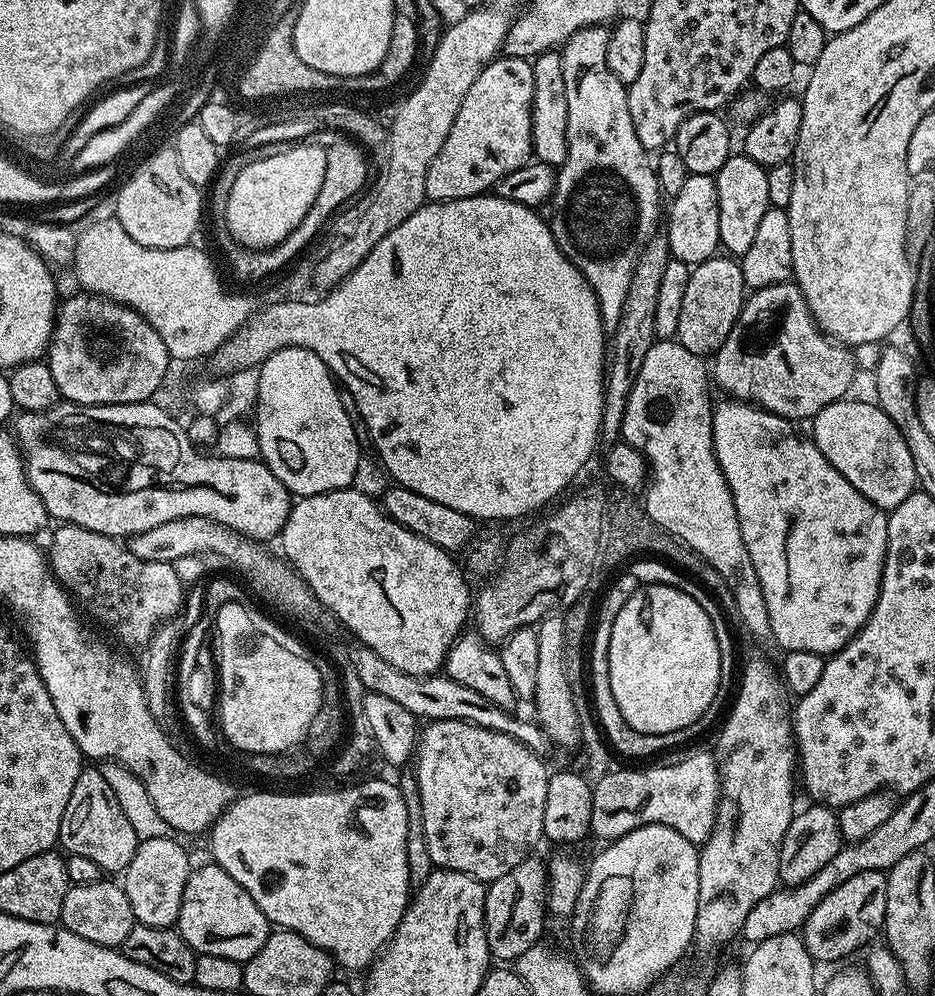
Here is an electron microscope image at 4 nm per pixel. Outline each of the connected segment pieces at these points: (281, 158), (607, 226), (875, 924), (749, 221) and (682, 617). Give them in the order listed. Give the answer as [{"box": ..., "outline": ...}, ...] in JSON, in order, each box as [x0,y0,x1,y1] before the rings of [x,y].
[{"box":[225,142,326,248],"outline":[[[297,142],[293,151],[250,163],[235,179],[226,206],[225,222],[231,239],[246,248],[272,248],[281,244],[286,234],[306,218],[310,206],[314,206],[314,198],[318,198],[318,190],[322,190],[322,178],[326,178],[326,148],[318,145]]]},{"box":[550,26,662,333],"outline":[[[604,26],[583,28],[562,45],[562,74],[566,78],[566,106],[570,109],[568,153],[566,162],[556,173],[556,188],[550,201],[552,216],[550,227],[554,242],[566,254],[566,258],[584,275],[586,282],[594,290],[605,333],[616,331],[622,317],[623,303],[629,293],[635,266],[645,246],[651,242],[662,224],[662,193],[653,157],[638,142],[634,134],[634,122],[630,122],[628,89],[610,70],[606,62],[609,29]]]},{"box":[802,872,887,965],"outline":[[[882,872],[854,874],[854,878],[846,878],[842,886],[834,886],[834,890],[810,910],[810,918],[806,918],[802,929],[802,939],[813,961],[823,965],[844,960],[851,952],[871,945],[876,935],[881,935],[886,918],[886,884],[887,878]]]},{"box":[714,154,770,258],"outline":[[[733,154],[714,174],[718,186],[718,234],[720,248],[729,257],[739,258],[750,250],[751,244],[762,223],[762,214],[770,206],[770,193],[766,182],[768,168],[754,162],[754,158],[743,154]]]},{"box":[610,585,720,734],"outline":[[[670,585],[637,587],[610,630],[610,690],[622,718],[642,734],[683,734],[712,708],[720,692],[718,642],[710,616],[694,598]]]}]

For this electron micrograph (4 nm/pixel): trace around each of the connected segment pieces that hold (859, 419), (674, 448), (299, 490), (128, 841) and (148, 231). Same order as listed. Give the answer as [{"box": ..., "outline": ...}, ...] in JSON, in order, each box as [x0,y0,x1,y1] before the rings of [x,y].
[{"box":[810,399,918,510],"outline":[[[852,399],[835,400],[830,402],[830,406],[822,406],[822,410],[818,410],[818,414],[810,421],[812,427],[810,439],[818,446],[818,450],[822,450],[826,462],[830,462],[830,466],[834,466],[834,470],[838,470],[838,474],[842,474],[842,478],[846,478],[846,482],[850,482],[850,486],[858,490],[858,494],[862,494],[879,508],[885,510],[897,508],[918,488],[914,474],[914,458],[910,458],[910,446],[906,446],[906,438],[902,438],[898,426],[894,426],[894,422],[886,418],[879,404],[871,399],[868,399],[869,401]]]},{"box":[620,338,772,641],"outline":[[[675,338],[656,340],[647,351],[630,391],[620,435],[623,443],[642,453],[650,469],[650,479],[642,496],[642,507],[648,517],[683,544],[689,544],[722,574],[734,594],[735,615],[740,616],[745,630],[767,641],[772,631],[766,598],[762,598],[762,582],[758,582],[758,570],[754,570],[754,562],[750,562],[746,542],[742,542],[738,510],[734,510],[730,486],[714,454],[714,399],[708,393],[708,384],[710,388],[710,368],[701,357],[686,350]]]},{"box":[254,348,362,498],"outline":[[[283,348],[270,353],[264,363],[259,365],[256,374],[254,429],[260,443],[259,459],[268,465],[289,492],[300,498],[353,487],[357,483],[356,471],[360,468],[362,445],[354,436],[349,416],[341,405],[338,381],[322,358],[305,348]]]},{"box":[58,767,138,874],"outline":[[[88,767],[78,774],[78,782],[74,782],[74,791],[70,793],[70,802],[66,802],[58,844],[65,853],[98,862],[101,873],[120,874],[130,866],[138,841],[122,806],[118,806],[118,797],[114,795],[114,790],[110,790],[106,778],[102,778],[99,767]]]},{"box":[114,146,206,248],"outline":[[[168,146],[168,148],[160,148],[153,156],[148,156],[136,169],[132,172],[132,177],[125,182],[120,188],[120,193],[116,196],[116,212],[114,218],[122,226],[122,230],[126,230],[126,234],[130,234],[130,238],[134,238],[134,242],[142,242],[142,246],[150,246],[151,248],[186,248],[193,243],[192,235],[200,228],[200,215],[205,215],[206,200],[202,195],[201,189],[194,186],[194,182],[190,182],[190,178],[186,178],[186,174],[182,174],[182,166],[178,166],[178,154],[175,147]]]}]

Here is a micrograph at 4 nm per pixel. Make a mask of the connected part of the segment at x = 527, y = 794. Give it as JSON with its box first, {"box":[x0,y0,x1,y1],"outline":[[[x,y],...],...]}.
{"box":[414,720,550,882],"outline":[[[434,720],[423,725],[418,736],[418,751],[414,756],[414,771],[418,790],[422,794],[422,822],[426,822],[426,847],[437,869],[449,868],[455,872],[470,874],[478,881],[491,882],[502,878],[502,874],[514,870],[518,862],[527,860],[533,855],[532,847],[538,842],[541,843],[544,835],[542,813],[546,810],[546,786],[550,775],[550,768],[547,768],[540,760],[543,759],[537,753],[532,752],[522,742],[515,740],[513,736],[486,730],[482,726],[468,724],[465,720]]]}

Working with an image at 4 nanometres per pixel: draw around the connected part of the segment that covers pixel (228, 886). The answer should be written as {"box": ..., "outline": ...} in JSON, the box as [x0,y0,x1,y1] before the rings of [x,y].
{"box":[175,862,270,962],"outline":[[[207,862],[193,867],[188,875],[186,891],[182,894],[182,910],[178,910],[175,927],[180,937],[197,954],[219,954],[221,958],[230,958],[247,962],[266,946],[270,925],[266,914],[258,910],[258,902],[226,874],[215,862]]]}

